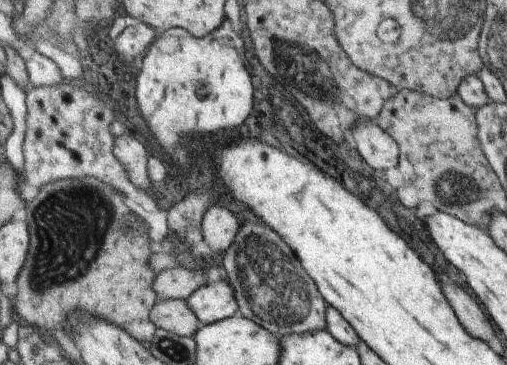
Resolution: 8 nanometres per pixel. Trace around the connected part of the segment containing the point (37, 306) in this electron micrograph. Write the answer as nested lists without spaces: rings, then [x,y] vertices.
[[[84,176],[79,179],[77,178],[68,178],[68,179],[58,179],[58,181],[52,181],[46,183],[41,187],[37,193],[37,196],[29,202],[26,207],[26,220],[30,227],[30,251],[28,252],[28,257],[26,258],[26,265],[18,277],[17,281],[17,294],[16,297],[16,313],[18,315],[18,320],[24,320],[30,325],[35,324],[36,328],[42,329],[42,331],[56,331],[56,329],[62,329],[66,332],[66,321],[72,313],[76,311],[86,311],[90,313],[92,317],[100,317],[100,319],[106,319],[109,323],[114,323],[118,327],[122,327],[125,331],[128,331],[132,337],[136,337],[139,341],[142,341],[143,344],[149,344],[150,341],[155,337],[156,332],[158,331],[158,325],[154,323],[151,319],[151,311],[155,308],[155,305],[158,304],[158,295],[154,291],[154,281],[158,277],[158,273],[154,273],[154,268],[149,266],[150,254],[152,249],[150,249],[150,237],[148,236],[148,225],[144,221],[140,221],[136,215],[130,209],[128,205],[124,205],[122,201],[123,196],[120,191],[116,191],[112,185],[104,183],[102,179],[97,179],[92,176]]]

